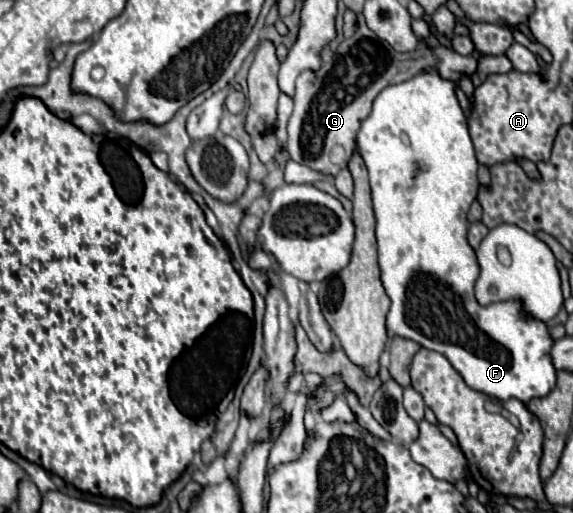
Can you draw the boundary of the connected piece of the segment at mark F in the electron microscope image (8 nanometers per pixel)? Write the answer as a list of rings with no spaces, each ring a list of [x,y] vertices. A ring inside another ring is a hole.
[[[420,73],[400,85],[390,85],[386,89],[382,89],[378,93],[378,97],[372,103],[372,111],[368,113],[368,117],[364,117],[360,121],[360,131],[356,135],[356,151],[360,153],[360,157],[366,163],[368,175],[370,175],[370,187],[372,187],[372,201],[374,201],[374,213],[376,213],[376,239],[378,239],[378,265],[380,265],[380,279],[384,285],[384,291],[390,299],[390,313],[388,313],[388,333],[392,335],[400,335],[406,339],[412,339],[416,343],[420,343],[426,349],[438,351],[442,353],[450,365],[460,373],[460,377],[464,379],[464,383],[474,389],[480,391],[488,397],[500,399],[500,401],[508,401],[508,399],[520,399],[522,403],[528,403],[534,397],[546,397],[554,387],[556,387],[556,369],[550,357],[550,349],[554,345],[554,339],[548,331],[548,325],[544,321],[538,321],[534,317],[524,315],[524,305],[520,299],[512,299],[512,301],[502,301],[502,303],[490,303],[490,305],[480,305],[474,297],[474,283],[480,275],[480,267],[476,261],[476,253],[474,249],[468,245],[466,241],[466,231],[468,231],[468,219],[466,213],[472,205],[472,201],[478,195],[478,177],[476,177],[476,169],[478,169],[478,161],[474,155],[474,145],[468,133],[468,123],[466,117],[460,109],[460,103],[456,99],[454,93],[454,83],[452,81],[444,81],[438,73]]]

